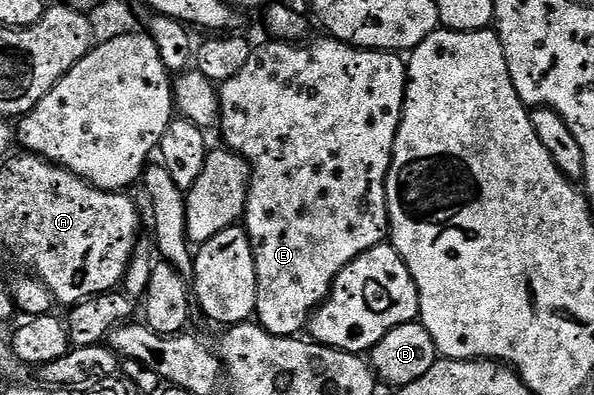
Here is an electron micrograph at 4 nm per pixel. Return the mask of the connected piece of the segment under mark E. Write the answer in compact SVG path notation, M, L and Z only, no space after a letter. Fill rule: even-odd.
M275 39L269 40L269 45L264 45L257 48L250 55L250 63L246 63L246 67L242 71L238 71L238 75L234 75L234 79L223 82L219 86L220 90L220 119L218 122L219 128L224 128L223 144L229 150L239 153L251 165L251 186L248 189L247 208L243 214L243 224L248 231L248 238L252 240L252 250L254 251L254 259L256 260L256 311L254 314L255 320L266 331L270 331L279 337L294 337L303 334L306 326L311 322L312 314L316 312L321 303L326 300L328 293L332 290L332 284L336 281L336 277L345 267L351 265L354 259L358 259L358 255L362 255L366 251L370 251L375 245L385 244L386 238L389 236L388 228L388 204L386 203L386 179L390 171L390 163L392 162L392 152L394 151L394 139L398 135L398 127L400 120L404 114L404 103L408 96L408 66L405 58L396 51L385 51L383 49L355 49L353 45L345 45L342 41L335 39L327 39L328 41L316 41L313 45L309 43L289 43L287 41L278 41Z

